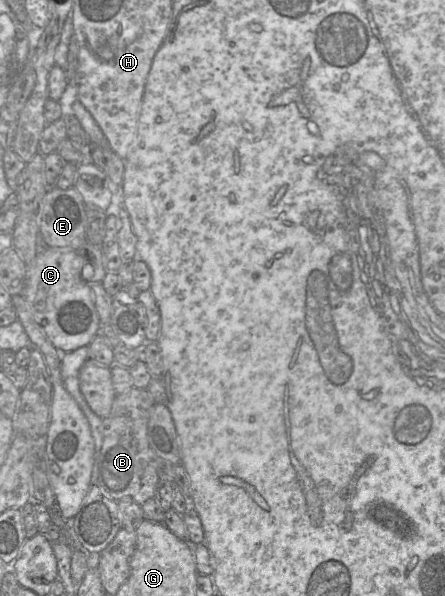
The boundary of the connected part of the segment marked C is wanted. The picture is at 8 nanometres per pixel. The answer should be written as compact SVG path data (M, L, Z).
M48 247L28 265L25 284L20 292L29 313L49 341L60 352L89 346L100 325L89 283L81 277L82 259L72 248Z

